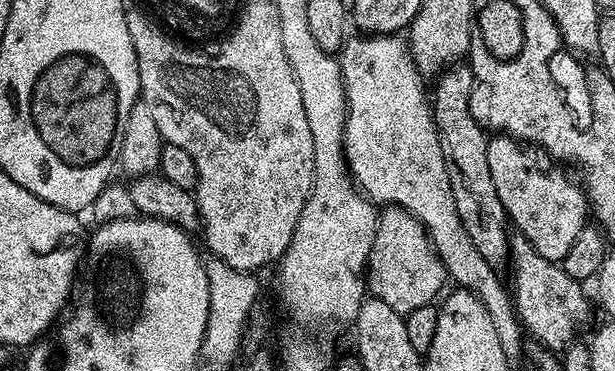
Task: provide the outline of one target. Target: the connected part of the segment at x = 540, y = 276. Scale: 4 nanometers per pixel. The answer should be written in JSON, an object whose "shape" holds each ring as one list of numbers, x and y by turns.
{"shape":[[520,233,511,236,511,257,509,260,509,290,515,300,515,312,526,332,536,338,538,344,548,349,562,349,576,338,579,327,591,319,591,303,583,292,584,284,569,277,559,263,541,257]]}

